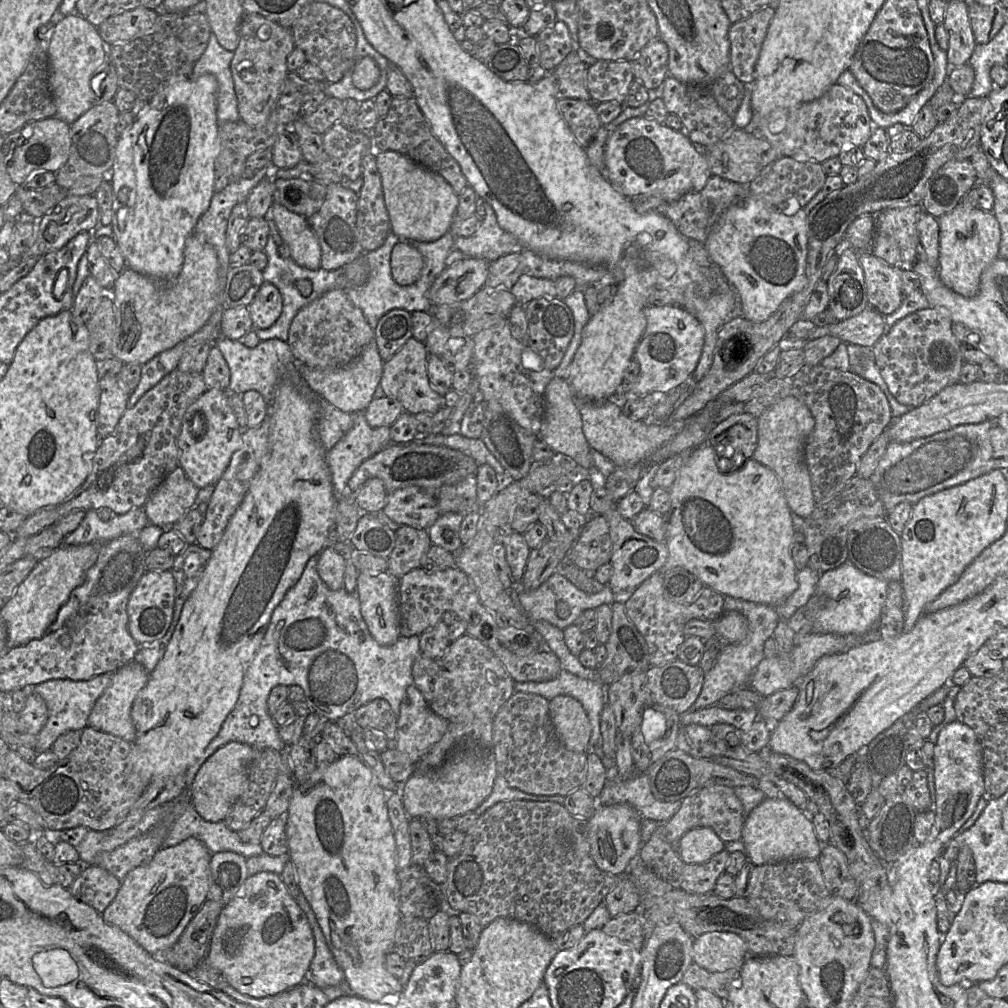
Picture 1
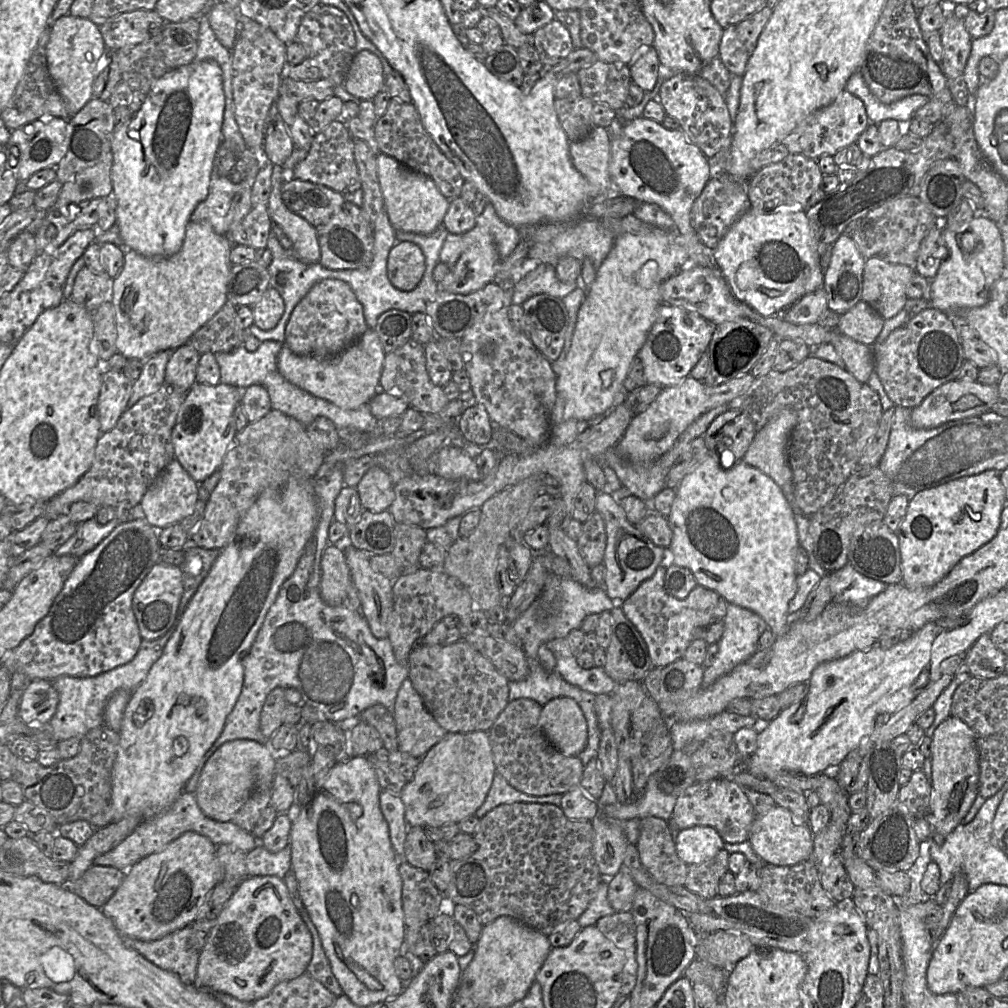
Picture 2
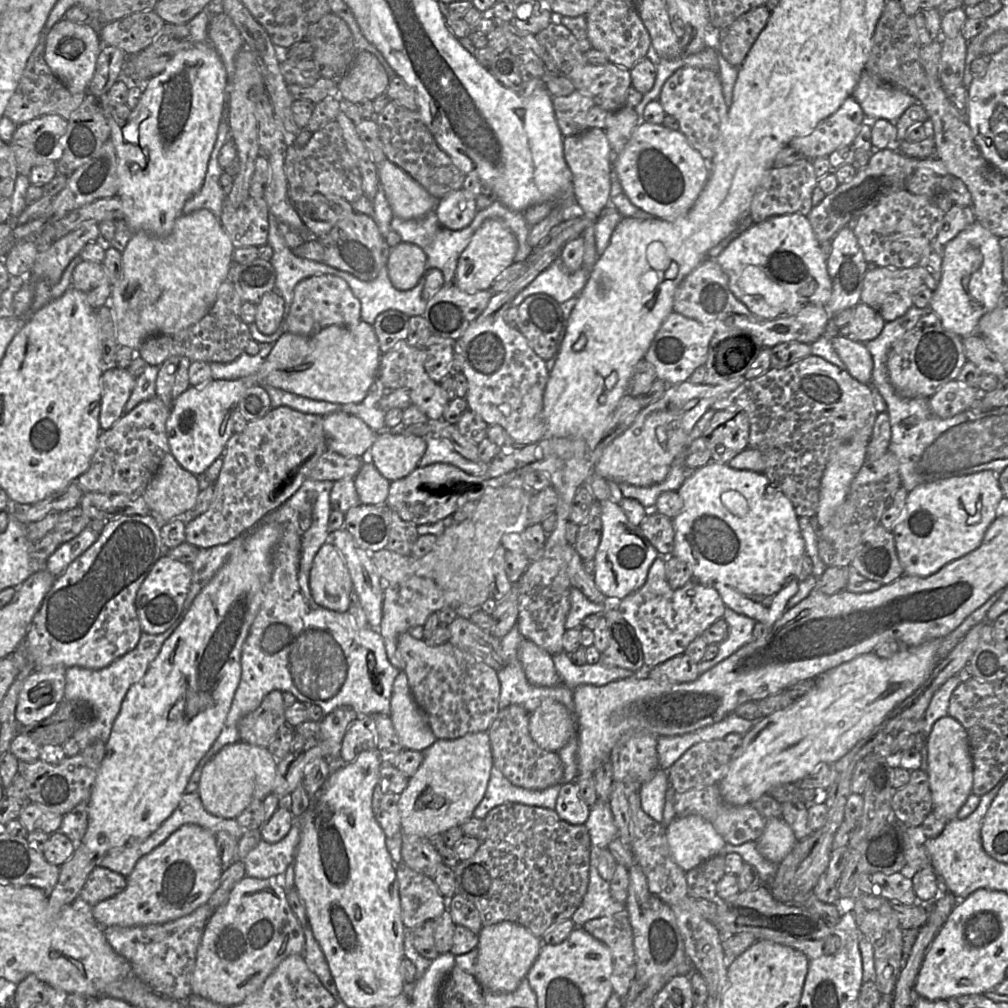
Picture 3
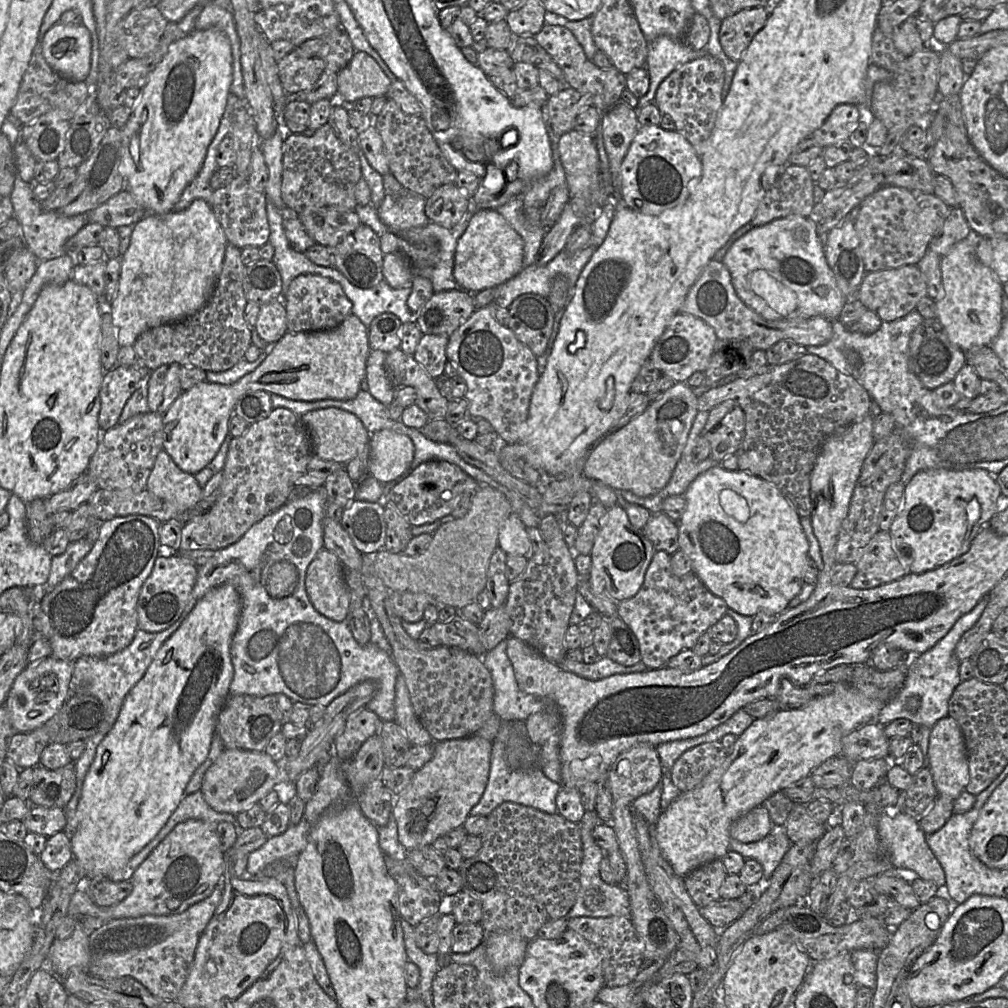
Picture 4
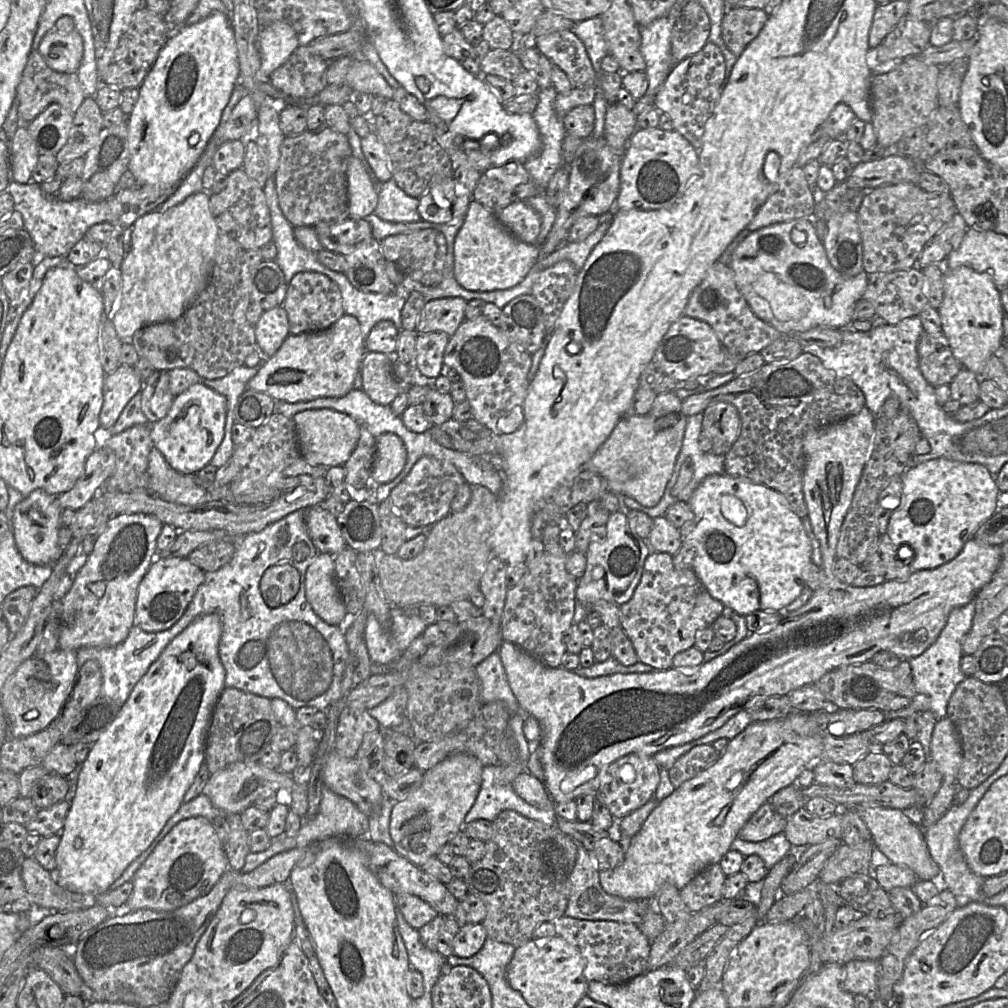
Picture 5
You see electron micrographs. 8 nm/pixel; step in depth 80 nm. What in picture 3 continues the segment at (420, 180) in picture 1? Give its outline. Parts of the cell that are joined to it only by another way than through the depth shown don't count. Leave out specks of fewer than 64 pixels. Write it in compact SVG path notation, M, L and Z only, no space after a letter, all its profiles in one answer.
M386 158L377 167L380 187L394 216L417 219L435 209L439 199L396 164Z

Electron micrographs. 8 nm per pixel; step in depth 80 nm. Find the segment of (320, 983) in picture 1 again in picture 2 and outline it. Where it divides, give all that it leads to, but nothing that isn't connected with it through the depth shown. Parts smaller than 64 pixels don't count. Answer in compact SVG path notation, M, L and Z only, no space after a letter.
M305 907L299 911L305 925L311 933L313 940L312 957L307 967L307 973L323 984L336 997L343 993L343 990L332 972L330 962L325 954L321 938L317 928L310 919Z

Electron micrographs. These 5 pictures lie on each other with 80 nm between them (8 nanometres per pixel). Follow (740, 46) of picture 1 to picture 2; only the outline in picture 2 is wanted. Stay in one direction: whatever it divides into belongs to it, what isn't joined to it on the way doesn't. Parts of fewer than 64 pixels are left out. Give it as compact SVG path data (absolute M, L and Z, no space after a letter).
M764 6L741 22L724 28L719 57L733 75L744 75L747 62L772 12L773 9Z

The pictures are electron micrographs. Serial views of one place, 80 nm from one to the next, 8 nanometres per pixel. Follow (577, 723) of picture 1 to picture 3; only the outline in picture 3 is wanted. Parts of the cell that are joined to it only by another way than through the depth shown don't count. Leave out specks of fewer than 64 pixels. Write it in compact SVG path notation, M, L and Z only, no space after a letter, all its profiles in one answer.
M546 700L531 713L529 731L540 748L558 752L575 738L577 722L563 704Z

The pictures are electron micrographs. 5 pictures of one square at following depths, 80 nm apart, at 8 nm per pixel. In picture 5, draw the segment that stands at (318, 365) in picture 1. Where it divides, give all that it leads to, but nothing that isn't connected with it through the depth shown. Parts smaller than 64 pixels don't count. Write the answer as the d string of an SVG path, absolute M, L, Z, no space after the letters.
M318 272L295 274L288 284L283 307L287 312L290 334L294 335L326 330L345 314L339 286Z

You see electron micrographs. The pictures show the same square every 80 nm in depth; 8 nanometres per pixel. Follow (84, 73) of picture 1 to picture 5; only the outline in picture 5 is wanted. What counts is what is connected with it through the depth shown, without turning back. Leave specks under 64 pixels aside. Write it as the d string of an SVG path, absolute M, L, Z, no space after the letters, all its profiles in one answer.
M54 29L42 38L38 50L52 70L77 73L83 58L83 39L76 30L61 34Z

